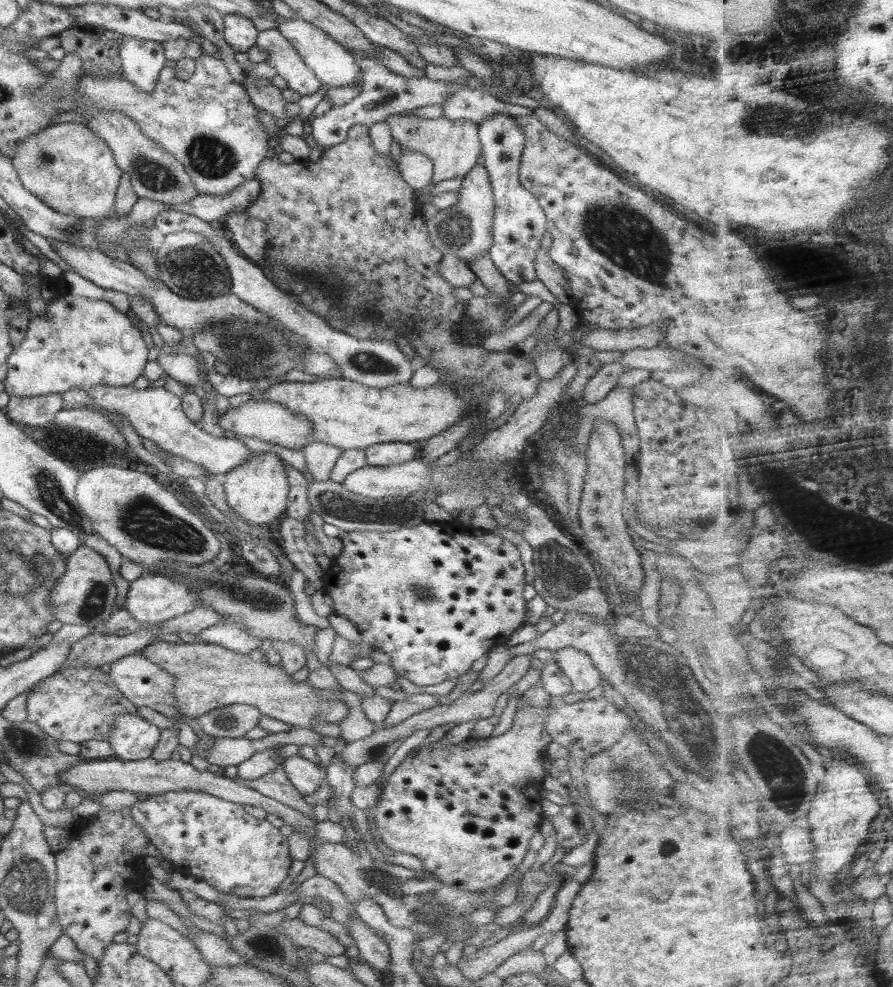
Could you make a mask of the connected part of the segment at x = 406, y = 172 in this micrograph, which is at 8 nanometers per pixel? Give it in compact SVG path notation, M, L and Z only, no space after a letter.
M402 151L396 167L406 184L420 191L433 180L433 162L425 155L416 151Z

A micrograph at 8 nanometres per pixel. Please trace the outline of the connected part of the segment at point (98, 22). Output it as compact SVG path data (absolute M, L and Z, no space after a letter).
M86 4L74 7L58 7L64 12L68 12L77 22L84 22L86 26L101 27L122 36L132 36L132 38L147 39L154 42L164 43L168 40L189 39L199 43L202 38L194 29L186 28L182 24L178 24L175 20L170 22L162 22L162 20L154 20L150 16L146 16L142 10L132 10L132 8L120 8L112 5L96 5Z

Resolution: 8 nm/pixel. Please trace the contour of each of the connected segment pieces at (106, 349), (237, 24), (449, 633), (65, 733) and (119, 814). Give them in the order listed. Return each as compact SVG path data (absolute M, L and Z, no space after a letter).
M54 283L57 293L47 304L46 316L37 315L29 321L26 336L8 357L8 370L3 380L5 391L12 396L42 396L69 391L71 388L87 390L103 384L128 386L143 373L148 362L149 341L135 327L128 315L120 312L111 302L97 296L76 296L63 286Z
M236 14L223 16L223 34L235 52L247 53L251 46L256 45L258 30L248 18Z
M454 520L444 523L433 523L424 521L413 528L400 528L393 532L364 532L364 530L354 530L354 532L341 532L340 537L344 548L341 550L340 556L331 557L331 565L322 576L324 582L323 590L333 600L333 614L348 619L362 634L363 643L369 644L374 650L385 652L392 658L395 673L399 676L407 678L410 682L418 686L430 686L431 684L440 684L444 680L450 680L471 672L472 662L476 662L478 658L482 658L484 654L488 654L493 646L506 645L512 632L516 628L520 628L524 623L524 615L526 613L527 601L522 597L524 592L525 568L521 561L521 553L516 546L506 540L504 536L497 532L484 532L480 534L480 530L470 532L458 524L454 524Z
M81 664L66 667L42 679L27 694L27 721L39 726L48 736L68 742L107 740L119 714L139 714L99 667Z
M104 807L89 817L86 817L86 844L90 846L72 846L55 853L57 879L55 884L55 907L62 932L74 941L78 949L96 960L104 956L104 949L113 943L113 938L119 932L126 930L130 924L130 907L126 900L126 892L135 890L143 892L143 887L150 879L144 865L146 847L149 836L132 818L131 810L126 807L119 811L109 811Z

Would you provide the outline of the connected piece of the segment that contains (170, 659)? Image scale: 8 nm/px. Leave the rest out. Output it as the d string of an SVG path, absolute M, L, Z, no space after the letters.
M155 640L140 652L175 678L178 706L174 707L189 719L197 719L215 708L246 703L256 707L262 715L282 721L286 727L310 729L317 716L339 725L349 713L348 704L339 699L324 700L309 680L293 681L283 667L271 665L260 649L240 654L217 644Z

